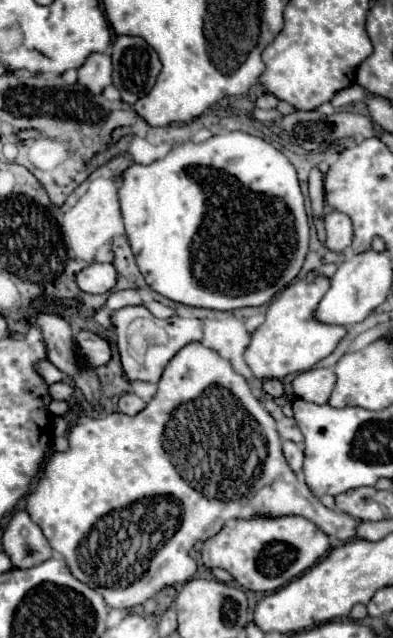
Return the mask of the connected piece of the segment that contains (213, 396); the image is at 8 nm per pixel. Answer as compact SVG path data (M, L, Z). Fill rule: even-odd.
M191 342L187 346L183 346L173 358L171 362L165 366L163 376L159 380L159 388L157 394L153 396L151 402L147 402L147 406L143 408L143 412L135 414L135 416L125 416L121 412L111 412L111 414L103 414L99 418L91 418L87 416L83 410L79 410L79 420L77 424L69 430L69 448L65 452L55 452L45 460L43 466L43 476L39 478L35 490L27 496L27 512L31 516L31 520L43 530L45 538L49 540L51 548L55 552L59 552L71 574L81 580L83 584L87 584L89 588L93 588L95 592L99 592L103 596L103 600L107 602L107 606L111 608L119 608L119 610L131 610L139 604L143 604L145 600L153 598L161 588L165 586L175 586L175 584L183 584L189 582L197 570L195 560L191 560L189 550L199 542L199 540L207 540L215 534L219 534L219 530L223 528L223 524L231 518L255 518L255 516L289 516L289 514L299 514L305 516L307 520L311 520L315 526L319 526L327 536L331 538L339 538L339 540L351 540L355 538L355 526L357 520L353 520L351 516L343 514L343 512L333 512L329 508L325 508L313 494L311 490L301 484L297 480L295 474L291 474L291 468L281 452L281 438L277 434L275 428L275 420L273 416L261 406L261 402L251 394L249 384L245 382L245 378L241 374L237 374L231 366L229 360L225 360L219 352L203 346L201 342ZM289 480L291 482L291 502L285 500L255 500L257 492L273 482L283 482Z

